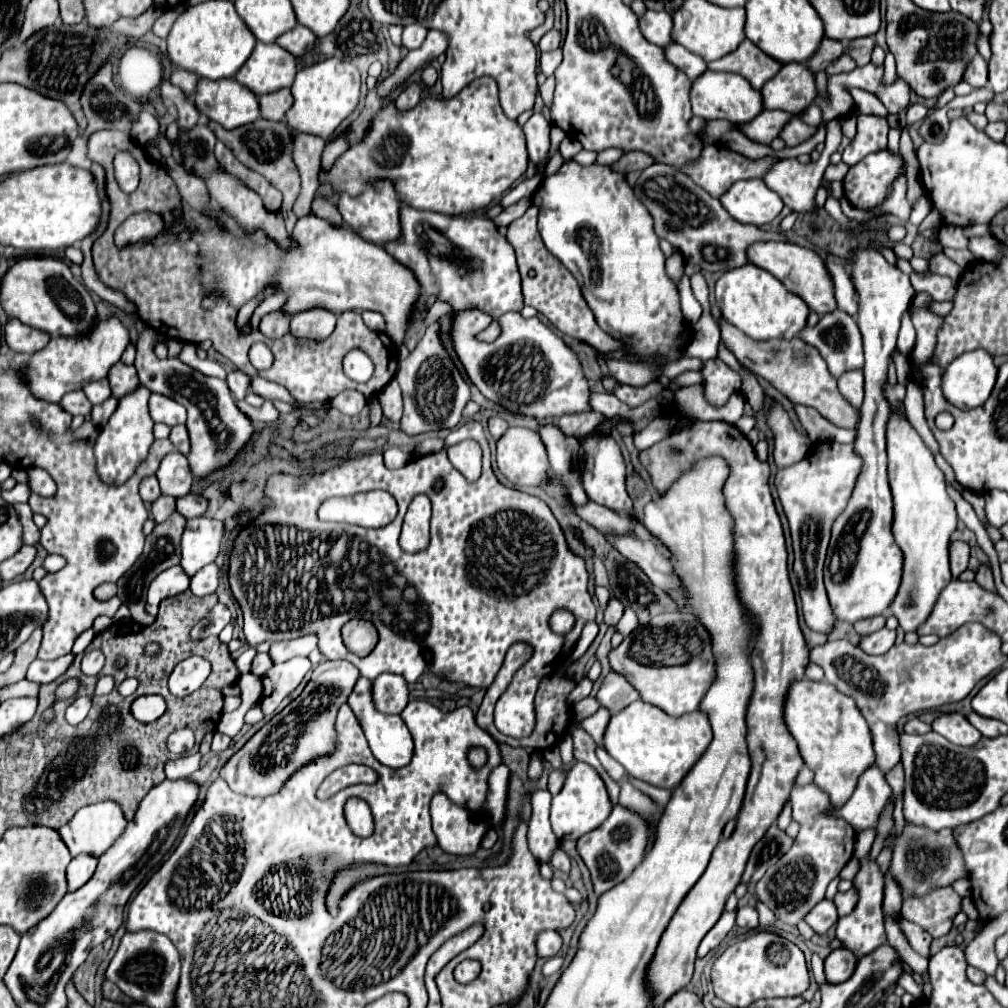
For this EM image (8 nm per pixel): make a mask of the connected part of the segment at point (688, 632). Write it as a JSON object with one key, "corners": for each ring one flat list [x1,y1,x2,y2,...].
{"corners":[[690,610,660,614,648,624,638,626,618,648,610,652,610,666,628,678,644,702,662,708,670,716,682,716,686,712,698,710,704,694,716,678,716,660,710,632]]}

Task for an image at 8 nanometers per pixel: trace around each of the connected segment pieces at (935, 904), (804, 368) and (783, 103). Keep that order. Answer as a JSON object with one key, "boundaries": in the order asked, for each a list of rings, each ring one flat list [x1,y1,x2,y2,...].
{"boundaries":[[[950,886,922,894,922,898,910,894,902,902,902,918,922,926,932,938,948,934,956,912,960,912,960,896]],[[720,322,722,340,732,350,732,354,742,362,752,374,766,378,774,388,778,388,784,396,788,396,794,404,806,404,820,410,832,424,840,428,856,428,858,424,858,410,854,410,838,392,834,378,830,376,826,362,818,354,818,350,800,338,788,340,770,340,770,342,756,342,742,332,738,332,732,324]],[[784,64,760,92,764,98,764,108,800,114,816,98,814,72,806,64]]]}

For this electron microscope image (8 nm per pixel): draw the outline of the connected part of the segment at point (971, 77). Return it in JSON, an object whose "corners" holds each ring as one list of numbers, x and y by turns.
{"corners":[[976,54,972,58,972,62,968,64,968,68,964,72,964,80,974,88,984,88,988,84,986,82,986,60,980,54]]}

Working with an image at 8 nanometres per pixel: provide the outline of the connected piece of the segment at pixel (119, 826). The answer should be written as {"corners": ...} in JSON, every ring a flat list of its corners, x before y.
{"corners":[[106,800,106,802,98,802,98,804,90,804,90,806,80,808,74,814,74,818,68,824,64,824,58,832,62,834,62,840,68,846,72,856,90,854,94,858,100,858,116,842,116,838,120,838,124,834,126,826,128,826,128,820,126,820,122,808,116,802]]}

